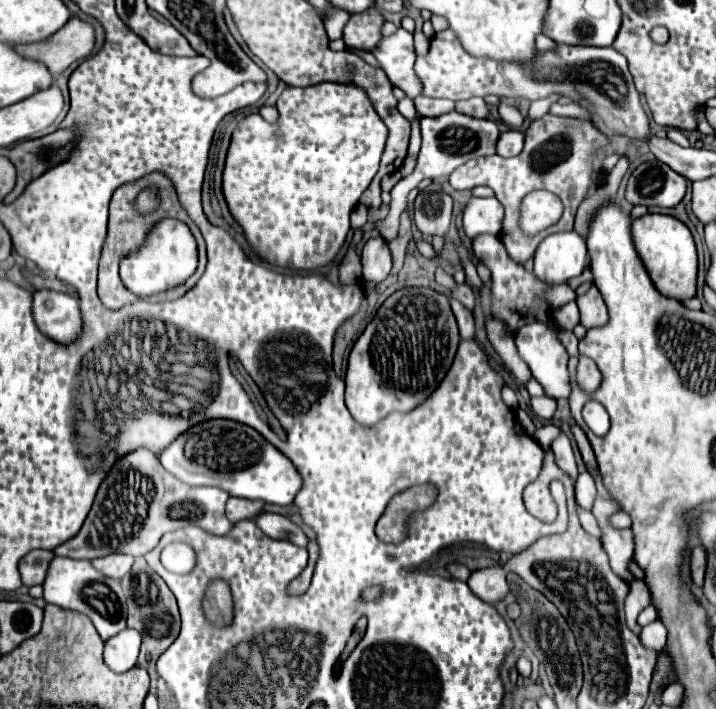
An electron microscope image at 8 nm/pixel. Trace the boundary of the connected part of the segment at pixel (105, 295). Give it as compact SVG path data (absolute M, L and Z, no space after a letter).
M99 260L99 298L109 310L135 302L119 278L119 260Z

